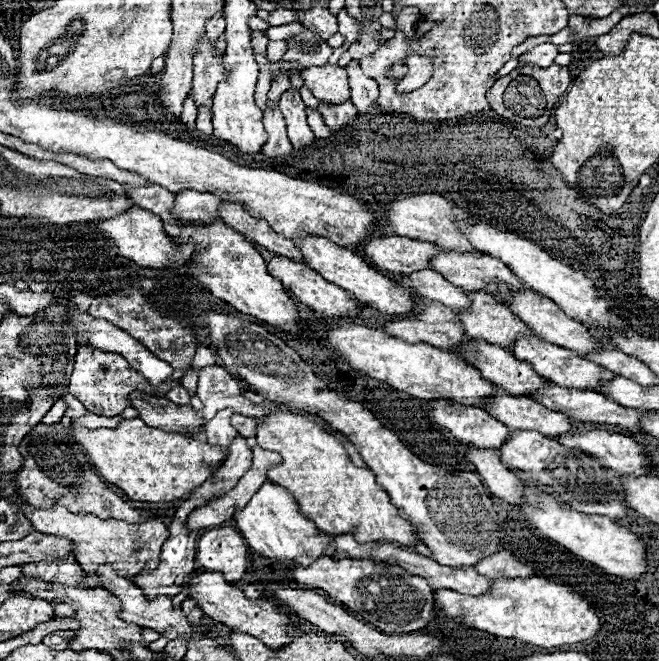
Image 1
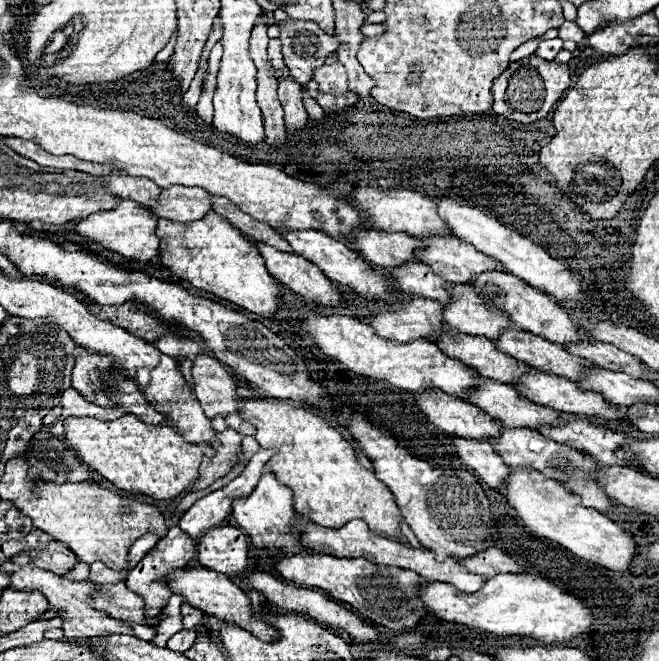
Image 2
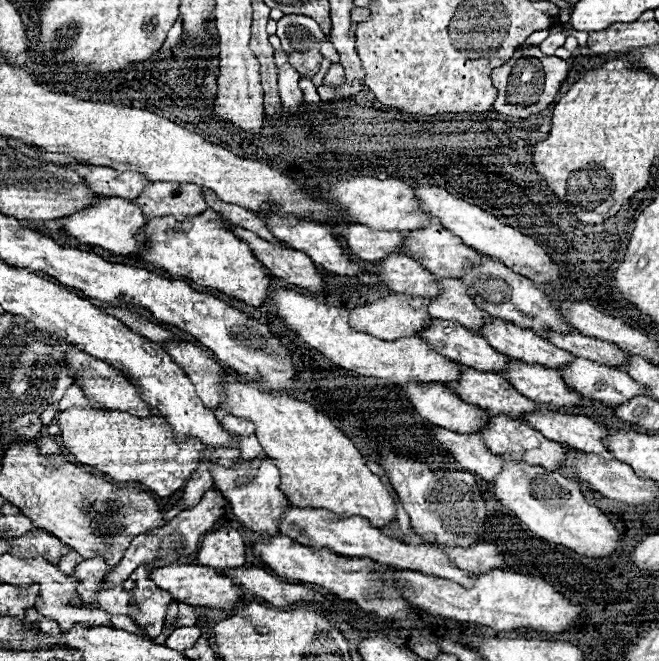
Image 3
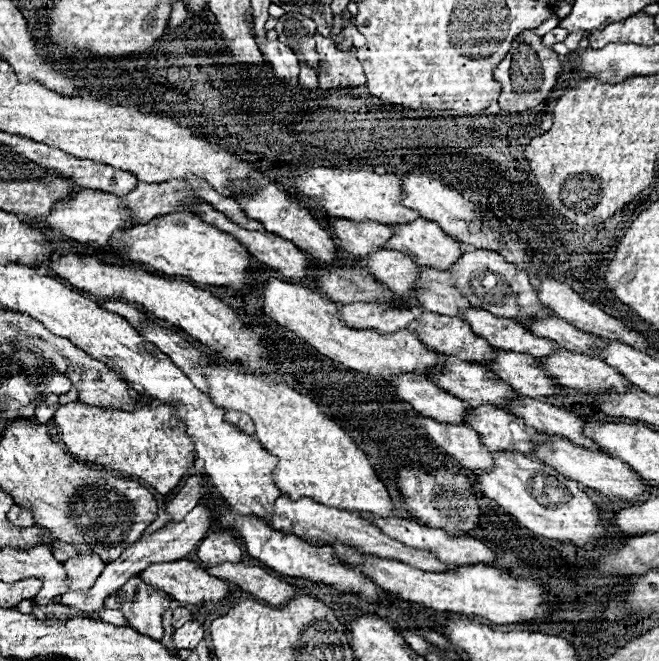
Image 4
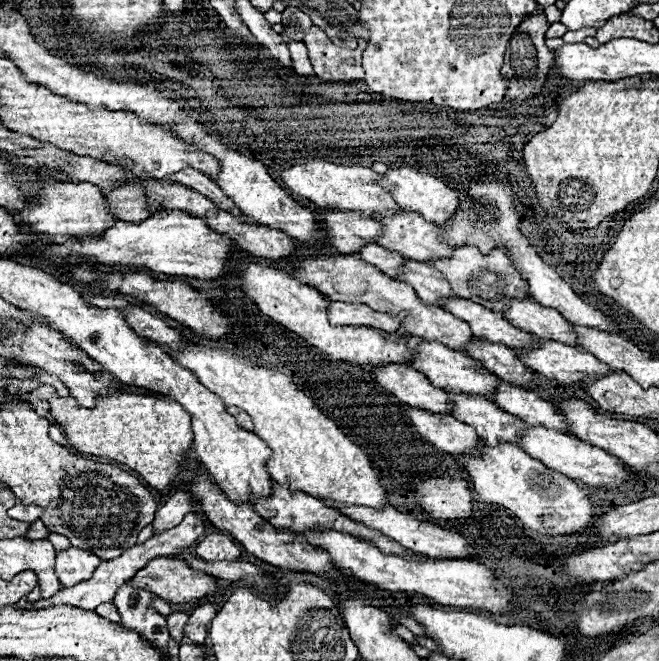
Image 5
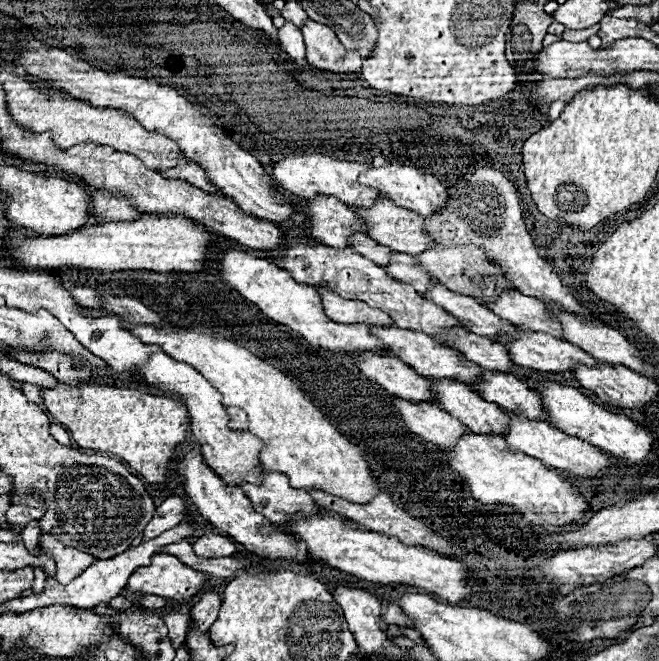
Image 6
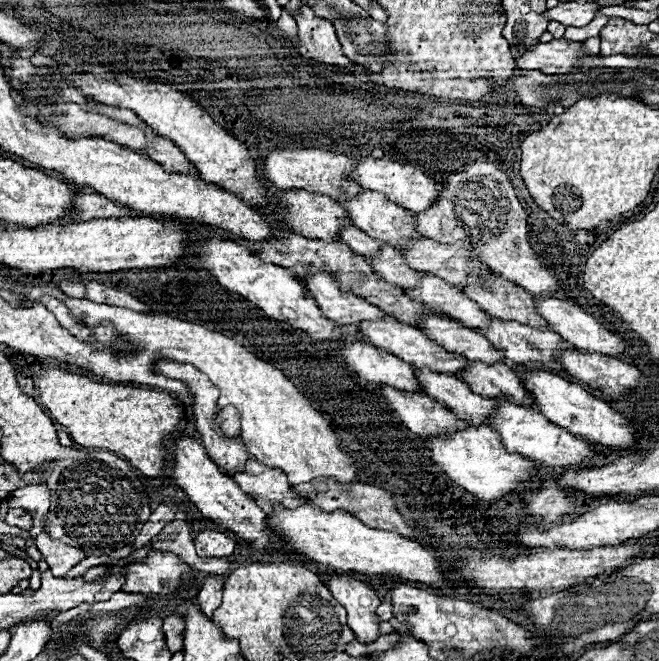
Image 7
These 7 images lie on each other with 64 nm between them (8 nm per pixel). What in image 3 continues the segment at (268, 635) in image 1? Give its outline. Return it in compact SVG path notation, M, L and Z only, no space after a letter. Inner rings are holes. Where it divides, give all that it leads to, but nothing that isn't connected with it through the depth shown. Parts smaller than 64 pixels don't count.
M170 564L170 566L160 566L154 568L148 576L154 580L160 588L168 590L174 600L190 604L190 606L208 606L208 608L220 608L220 610L234 610L240 608L242 602L242 590L228 580L226 576L220 576L214 568L210 566L198 566L198 564Z

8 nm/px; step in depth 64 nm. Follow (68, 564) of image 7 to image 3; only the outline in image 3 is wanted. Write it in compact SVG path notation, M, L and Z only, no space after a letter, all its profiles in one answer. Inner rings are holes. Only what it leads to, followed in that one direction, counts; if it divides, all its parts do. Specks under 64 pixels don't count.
M100 556L88 558L74 568L72 576L78 582L78 594L82 596L82 600L88 600L88 602L94 600L94 590L98 588L100 580L104 580L104 576L108 574L108 568L110 566Z

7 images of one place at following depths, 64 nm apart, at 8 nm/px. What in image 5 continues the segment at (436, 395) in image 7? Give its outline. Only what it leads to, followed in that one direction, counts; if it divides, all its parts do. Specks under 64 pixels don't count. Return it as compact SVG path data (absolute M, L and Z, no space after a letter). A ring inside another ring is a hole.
M448 392L448 396L452 398L450 414L468 426L474 426L476 434L486 444L516 442L516 432L524 428L520 418L506 414L484 396L468 396L456 392Z

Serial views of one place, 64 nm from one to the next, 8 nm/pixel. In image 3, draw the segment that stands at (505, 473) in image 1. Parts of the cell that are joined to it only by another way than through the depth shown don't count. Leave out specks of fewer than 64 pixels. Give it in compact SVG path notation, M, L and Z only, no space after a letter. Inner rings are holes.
M432 426L432 434L442 446L450 450L462 468L480 476L482 480L490 482L496 478L496 472L500 472L502 458L488 450L480 434L460 434L440 426Z

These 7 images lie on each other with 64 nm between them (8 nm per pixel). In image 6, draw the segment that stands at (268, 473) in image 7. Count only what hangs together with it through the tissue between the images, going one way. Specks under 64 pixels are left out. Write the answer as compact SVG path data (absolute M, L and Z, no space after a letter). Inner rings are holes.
M260 468L262 472L262 482L260 484L250 484L250 482L244 482L240 488L246 492L246 496L252 500L256 512L268 516L268 520L276 522L276 524L284 524L284 520L288 520L288 516L292 512L304 512L304 514L312 514L312 512L324 512L328 514L324 508L318 508L312 500L312 496L306 492L306 490L296 490L288 484L288 478L280 472L270 472L270 470L264 470Z

